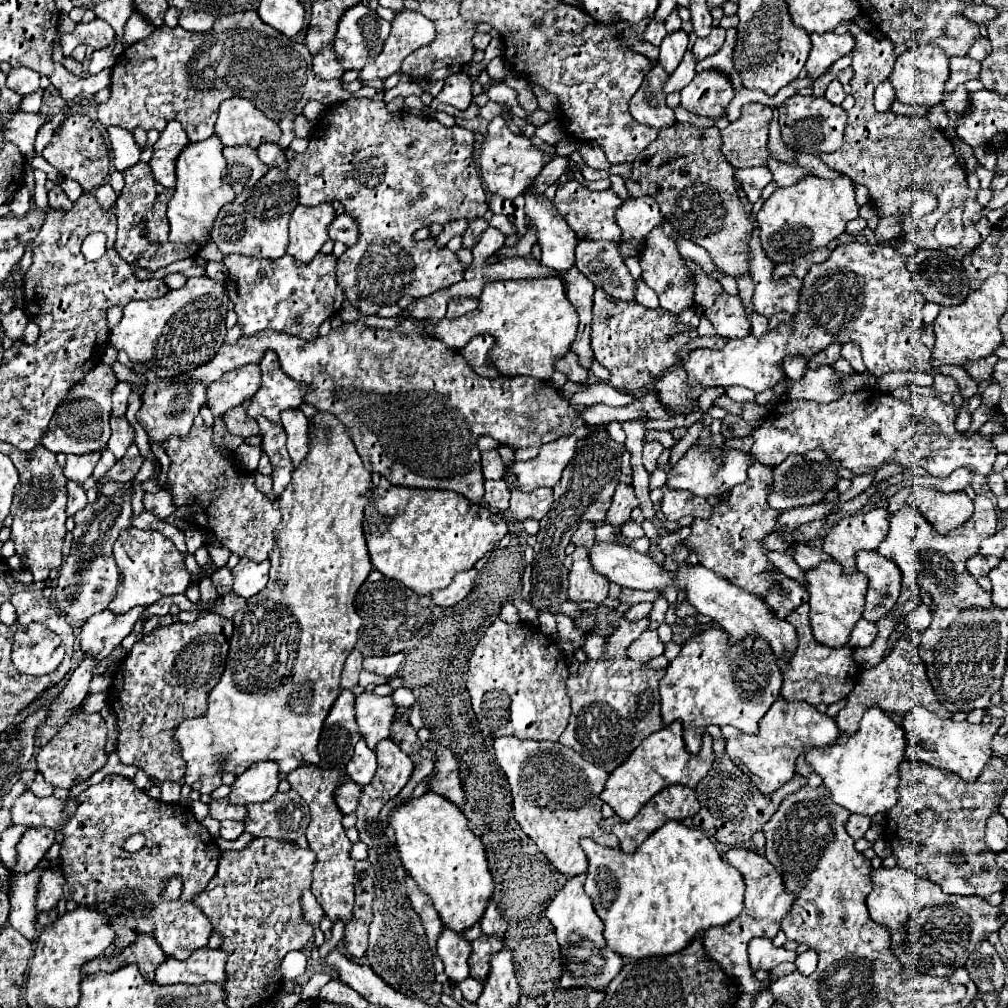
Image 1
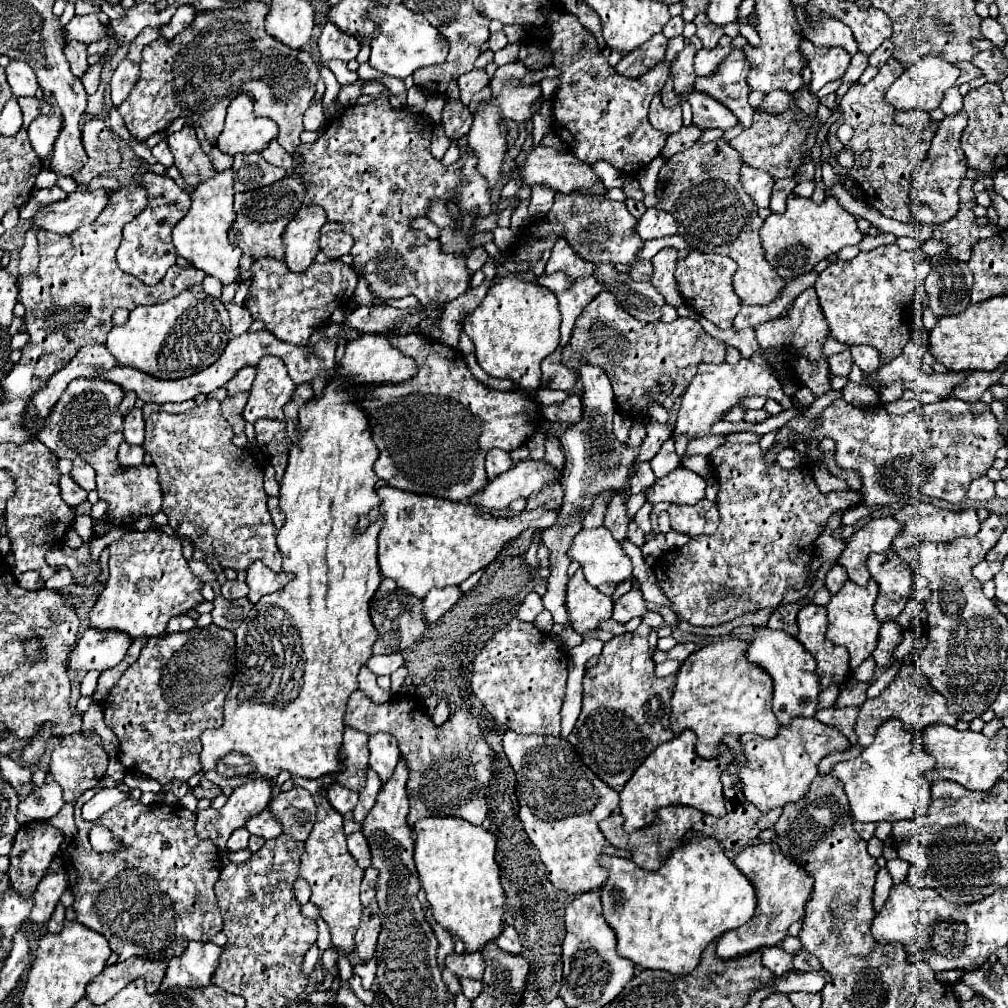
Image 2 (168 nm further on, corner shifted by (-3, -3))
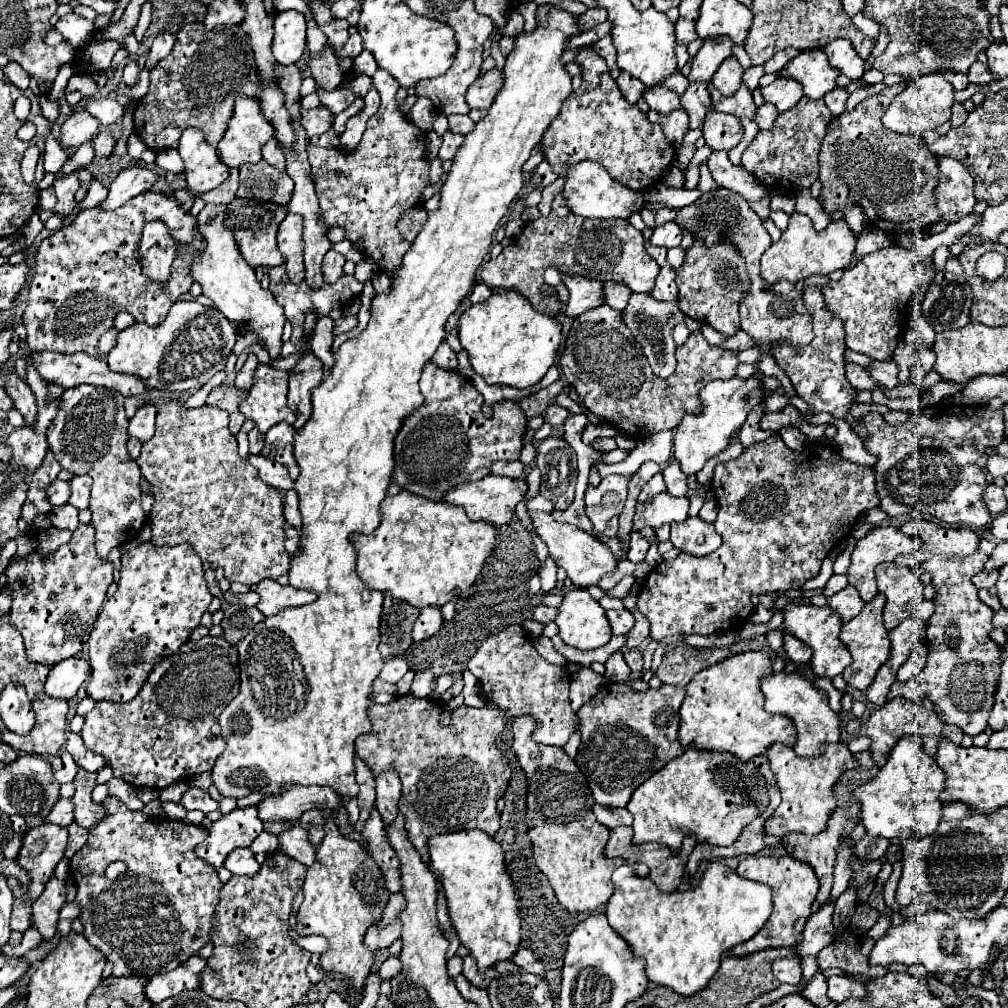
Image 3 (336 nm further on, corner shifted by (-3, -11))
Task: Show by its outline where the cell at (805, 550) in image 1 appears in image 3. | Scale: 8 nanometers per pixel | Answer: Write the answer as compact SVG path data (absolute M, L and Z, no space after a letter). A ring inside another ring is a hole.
M850 584L846 588L842 588L840 592L836 592L834 596L830 596L828 602L830 602L832 610L836 610L840 614L842 622L848 622L850 618L854 618L854 614L858 614L864 606L858 590Z

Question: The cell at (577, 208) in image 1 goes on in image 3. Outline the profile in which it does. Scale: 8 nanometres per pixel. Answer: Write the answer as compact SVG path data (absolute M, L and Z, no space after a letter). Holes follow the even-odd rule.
M560 200L560 204L554 204L548 218L540 216L538 220L526 222L522 234L516 236L512 244L500 252L498 258L490 258L482 266L480 278L494 288L522 292L534 308L550 316L558 312L558 300L546 298L540 292L540 286L544 284L542 274L548 266L556 266L560 272L578 274L602 282L616 280L626 284L632 292L652 292L660 266L646 254L642 232L636 230L626 218L586 218L586 246L582 246L582 238L578 238L578 234L582 234L582 222L578 222L578 216L570 214L570 210Z

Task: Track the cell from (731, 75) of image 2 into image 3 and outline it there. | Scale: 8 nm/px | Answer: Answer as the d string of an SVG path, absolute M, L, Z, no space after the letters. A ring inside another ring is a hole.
M712 84L708 86L708 92L712 96L712 106L716 112L726 112L726 114L732 114L740 120L740 124L743 126L744 134L740 144L734 146L734 164L740 164L740 156L742 152L746 150L746 146L750 146L752 138L758 134L758 124L754 122L754 116L756 116L756 106L752 102L752 92L748 90L746 84L742 84L738 88L736 94L732 96L722 96Z

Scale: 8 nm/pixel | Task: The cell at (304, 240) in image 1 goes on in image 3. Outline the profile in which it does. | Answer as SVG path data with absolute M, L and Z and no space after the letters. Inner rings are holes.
M288 214L278 230L278 250L286 258L286 272L290 282L298 284L304 280L304 246L302 246L302 218Z

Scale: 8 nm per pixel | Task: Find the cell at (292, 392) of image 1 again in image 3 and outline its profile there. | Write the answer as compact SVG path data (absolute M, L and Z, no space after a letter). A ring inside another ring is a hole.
M258 364L254 372L254 384L248 392L248 398L240 404L240 412L252 420L262 434L278 422L292 424L294 414L286 406L286 392L288 372L276 370L268 364Z

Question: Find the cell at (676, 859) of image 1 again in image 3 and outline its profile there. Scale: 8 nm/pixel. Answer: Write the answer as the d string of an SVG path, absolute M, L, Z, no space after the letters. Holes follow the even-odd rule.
M716 860L708 864L698 886L688 892L664 894L654 886L654 882L650 882L648 876L636 876L634 872L630 872L628 866L618 866L614 870L612 884L614 894L606 904L610 928L628 942L634 958L646 960L646 976L652 984L668 986L682 996L690 996L702 990L716 974L722 960L722 952L740 942L750 940L750 936L754 936L764 926L772 910L772 890L766 884L746 880L738 876L732 868Z

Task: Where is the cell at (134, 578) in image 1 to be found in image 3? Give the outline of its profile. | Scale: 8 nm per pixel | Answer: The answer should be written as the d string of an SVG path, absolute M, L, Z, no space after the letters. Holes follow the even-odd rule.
M144 542L122 554L120 560L122 570L118 590L108 602L104 602L94 622L94 630L88 638L92 674L86 684L86 692L96 702L102 698L114 702L128 702L130 698L134 698L134 694L138 694L142 682L154 668L156 658L178 652L178 648L188 640L188 634L200 624L202 614L208 610L212 602L212 594L208 592L208 586L204 582L202 562L192 552L190 544L154 546L152 542Z

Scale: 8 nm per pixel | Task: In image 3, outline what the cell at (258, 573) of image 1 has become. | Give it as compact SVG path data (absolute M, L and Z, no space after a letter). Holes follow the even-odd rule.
M262 580L256 586L256 594L260 596L260 602L256 604L256 608L264 614L270 616L286 606L302 606L308 602L314 602L312 598L316 594L306 592L306 590L298 590L294 586L282 586L274 580Z

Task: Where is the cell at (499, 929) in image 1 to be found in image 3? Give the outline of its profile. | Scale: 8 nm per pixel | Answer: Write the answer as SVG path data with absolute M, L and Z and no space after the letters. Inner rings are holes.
M520 948L518 954L512 956L512 962L518 964L522 970L526 972L532 972L532 974L538 974L538 976L544 976L544 966L538 958L534 958L532 950L530 948Z

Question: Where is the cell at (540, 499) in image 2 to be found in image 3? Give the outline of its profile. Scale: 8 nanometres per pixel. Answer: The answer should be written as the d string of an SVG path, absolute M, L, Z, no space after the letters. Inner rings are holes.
M548 436L538 444L536 466L542 472L540 494L556 504L556 510L566 510L574 500L576 462L574 450L560 436Z

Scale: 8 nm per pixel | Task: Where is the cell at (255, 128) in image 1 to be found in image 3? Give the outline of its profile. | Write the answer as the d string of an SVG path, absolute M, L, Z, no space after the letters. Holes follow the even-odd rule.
M240 94L228 128L218 142L218 158L228 168L238 168L246 162L260 162L260 150L270 138L274 138L274 128L262 116L258 100Z

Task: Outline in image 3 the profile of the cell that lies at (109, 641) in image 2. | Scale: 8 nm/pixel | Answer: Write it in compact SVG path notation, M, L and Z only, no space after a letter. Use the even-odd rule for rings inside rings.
M82 656L66 658L64 662L58 662L46 680L46 694L54 698L70 700L78 688L88 680L90 676L90 664Z

